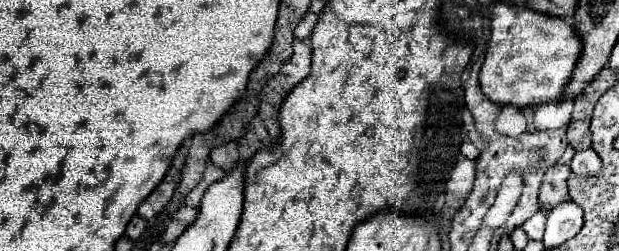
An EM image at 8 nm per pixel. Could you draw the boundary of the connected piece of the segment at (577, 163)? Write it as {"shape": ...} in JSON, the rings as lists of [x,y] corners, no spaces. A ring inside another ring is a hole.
{"shape":[[[587,148],[587,150],[575,152],[575,156],[573,156],[569,166],[571,166],[573,174],[597,176],[603,170],[603,160],[599,158],[599,154],[593,148]]]}

